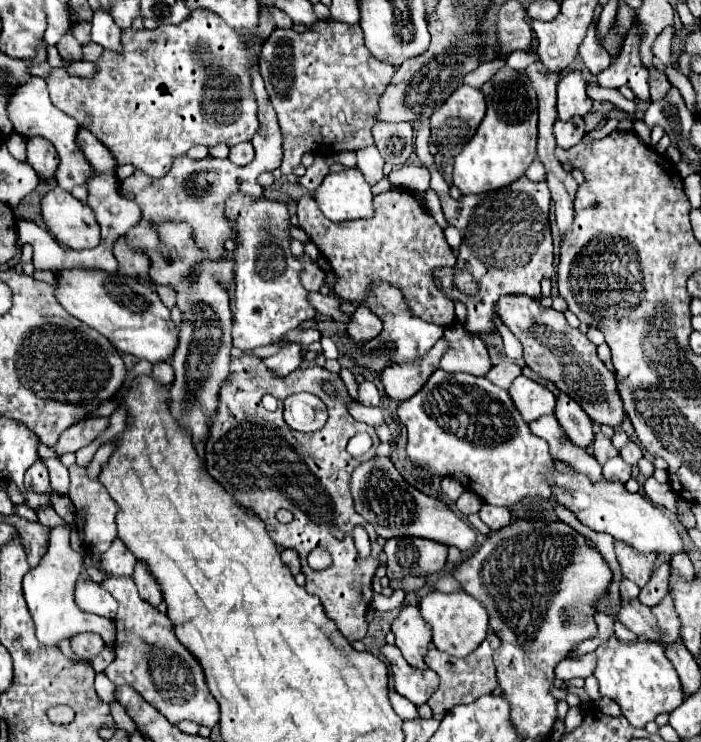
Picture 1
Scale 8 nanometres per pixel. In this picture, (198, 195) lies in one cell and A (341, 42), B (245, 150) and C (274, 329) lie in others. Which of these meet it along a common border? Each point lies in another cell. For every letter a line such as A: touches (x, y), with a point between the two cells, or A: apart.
A: touches (274, 110)
B: touches (249, 163)
C: touches (224, 207)

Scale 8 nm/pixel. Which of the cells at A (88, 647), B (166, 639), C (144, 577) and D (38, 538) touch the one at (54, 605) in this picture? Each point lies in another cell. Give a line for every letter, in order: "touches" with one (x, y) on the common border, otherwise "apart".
A: touches (93, 632)
B: touches (115, 632)
C: apart
D: touches (46, 550)

